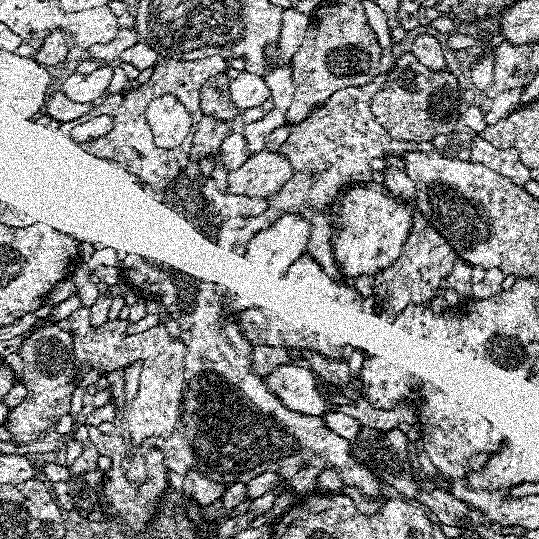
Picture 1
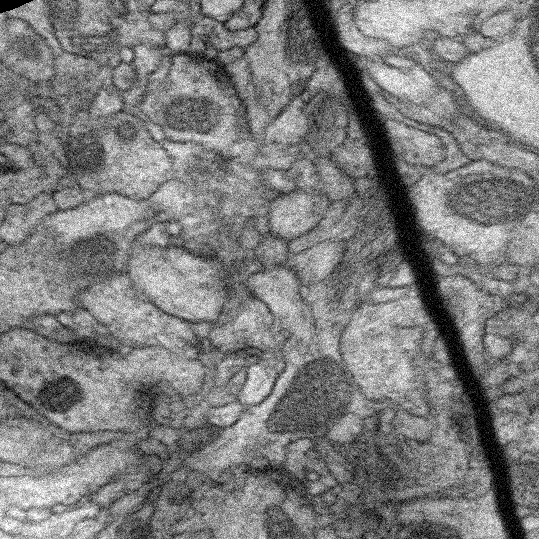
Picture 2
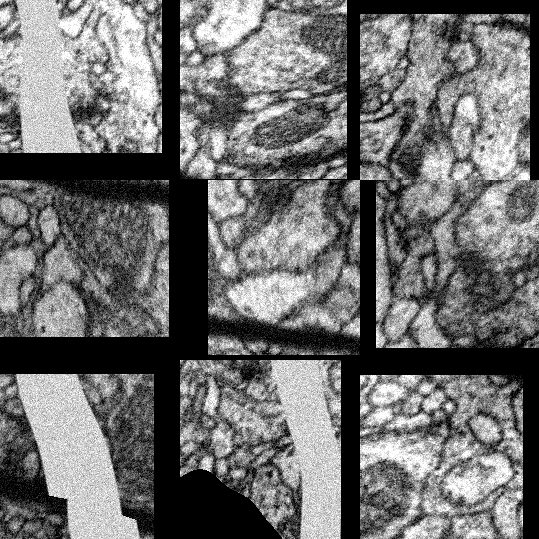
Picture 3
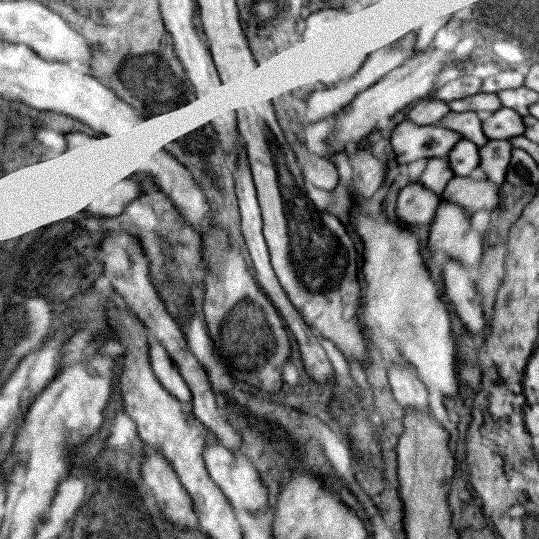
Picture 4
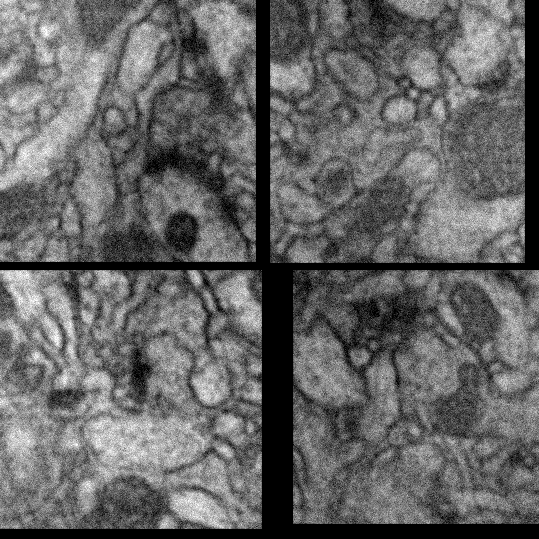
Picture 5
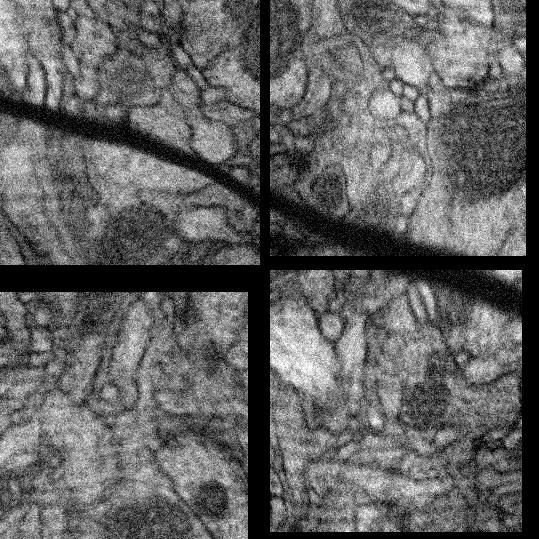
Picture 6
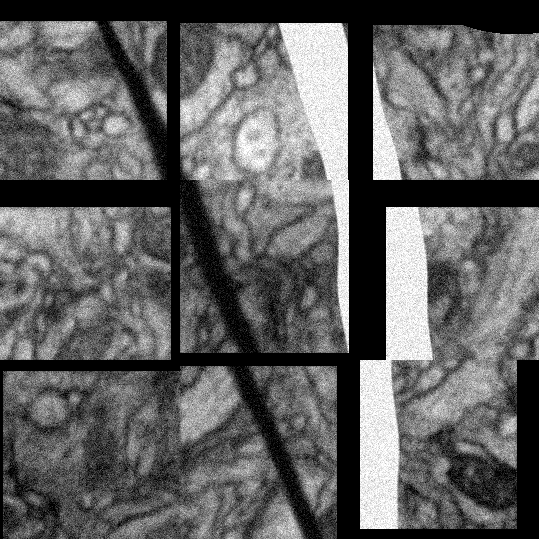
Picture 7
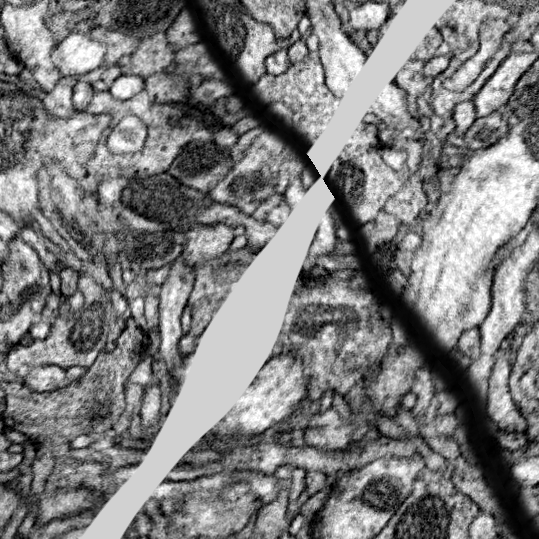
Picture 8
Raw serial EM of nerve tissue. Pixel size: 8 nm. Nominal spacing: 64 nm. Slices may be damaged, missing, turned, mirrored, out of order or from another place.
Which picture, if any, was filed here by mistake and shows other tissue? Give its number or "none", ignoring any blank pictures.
4

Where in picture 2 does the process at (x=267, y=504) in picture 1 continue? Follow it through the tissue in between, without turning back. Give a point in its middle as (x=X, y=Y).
(x=317, y=466)

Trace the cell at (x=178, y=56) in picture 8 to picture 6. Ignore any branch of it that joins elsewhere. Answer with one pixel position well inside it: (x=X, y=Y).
(x=318, y=88)

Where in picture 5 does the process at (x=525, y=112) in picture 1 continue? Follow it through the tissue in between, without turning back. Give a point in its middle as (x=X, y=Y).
(x=381, y=498)

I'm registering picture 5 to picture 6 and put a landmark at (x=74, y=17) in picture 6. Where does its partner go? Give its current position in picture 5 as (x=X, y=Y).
(x=90, y=278)

